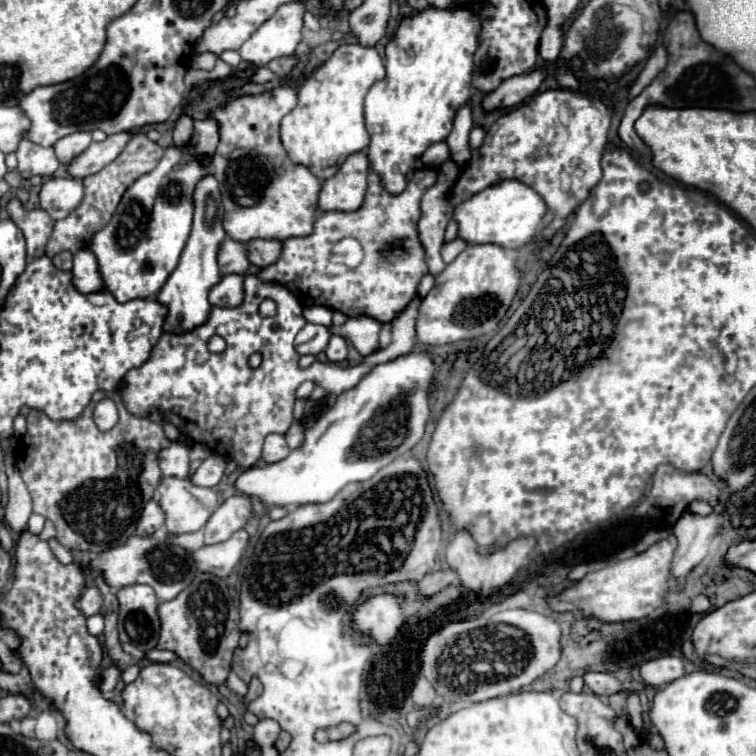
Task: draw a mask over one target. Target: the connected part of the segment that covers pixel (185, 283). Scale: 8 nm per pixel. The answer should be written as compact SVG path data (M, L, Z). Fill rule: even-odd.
M205 174L197 182L193 192L193 228L189 240L181 252L177 268L171 272L169 280L157 294L157 300L161 300L161 304L165 304L169 310L165 320L167 332L187 332L189 328L197 328L197 324L203 324L209 316L211 304L207 302L207 292L213 284L221 280L215 258L219 244L225 240L225 230L221 222L223 222L223 204L221 204L219 182L213 174Z

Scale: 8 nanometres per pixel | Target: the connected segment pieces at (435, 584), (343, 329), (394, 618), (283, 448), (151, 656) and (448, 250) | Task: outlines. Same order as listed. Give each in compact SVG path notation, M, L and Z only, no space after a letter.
M439 570L439 572L433 572L429 576L425 576L417 586L419 586L419 596L421 598L431 598L435 592L447 588L449 584L453 584L457 578L453 576L451 570Z
M355 316L349 318L343 326L337 326L337 334L345 334L353 342L353 346L359 350L361 356L373 354L379 348L379 322L371 316Z
M391 594L373 596L355 608L355 632L369 636L379 644L389 644L403 624L405 612L401 598Z
M269 434L265 438L265 442L263 442L263 460L267 464L283 460L289 452L291 450L289 450L289 446L285 442L285 436L281 436L281 434Z
M153 648L153 650L145 652L145 660L149 660L149 662L171 662L171 660L175 660L175 656L173 656L173 652L161 652L161 650Z
M455 238L451 242L445 242L443 248L441 248L441 256L443 256L443 262L453 262L465 248L467 244L461 240L461 238Z

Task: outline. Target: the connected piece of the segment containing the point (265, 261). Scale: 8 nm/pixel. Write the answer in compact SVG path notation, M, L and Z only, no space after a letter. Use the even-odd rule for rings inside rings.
M251 240L247 242L247 258L253 266L265 268L271 266L281 254L279 240Z

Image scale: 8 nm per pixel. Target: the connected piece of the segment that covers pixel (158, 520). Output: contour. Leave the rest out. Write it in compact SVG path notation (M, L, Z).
M149 500L143 508L143 514L139 518L139 524L137 524L137 530L135 534L137 536L151 536L155 530L159 530L161 526L165 524L165 514L161 512L161 508Z

